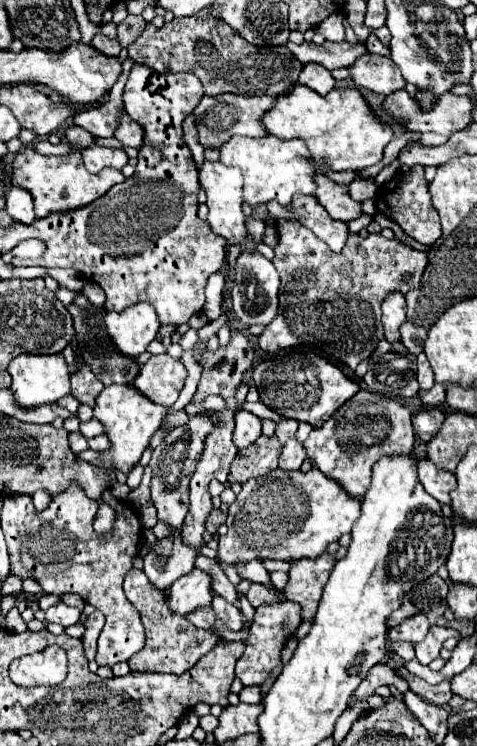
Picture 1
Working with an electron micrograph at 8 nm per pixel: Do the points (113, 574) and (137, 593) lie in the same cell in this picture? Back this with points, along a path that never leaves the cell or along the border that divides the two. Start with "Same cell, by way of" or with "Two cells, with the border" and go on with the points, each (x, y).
Two cells, with the border (133, 568), (125, 575), (123, 582), (124, 594), (128, 601), (132, 603), (132, 606), (142, 615), (144, 625)

